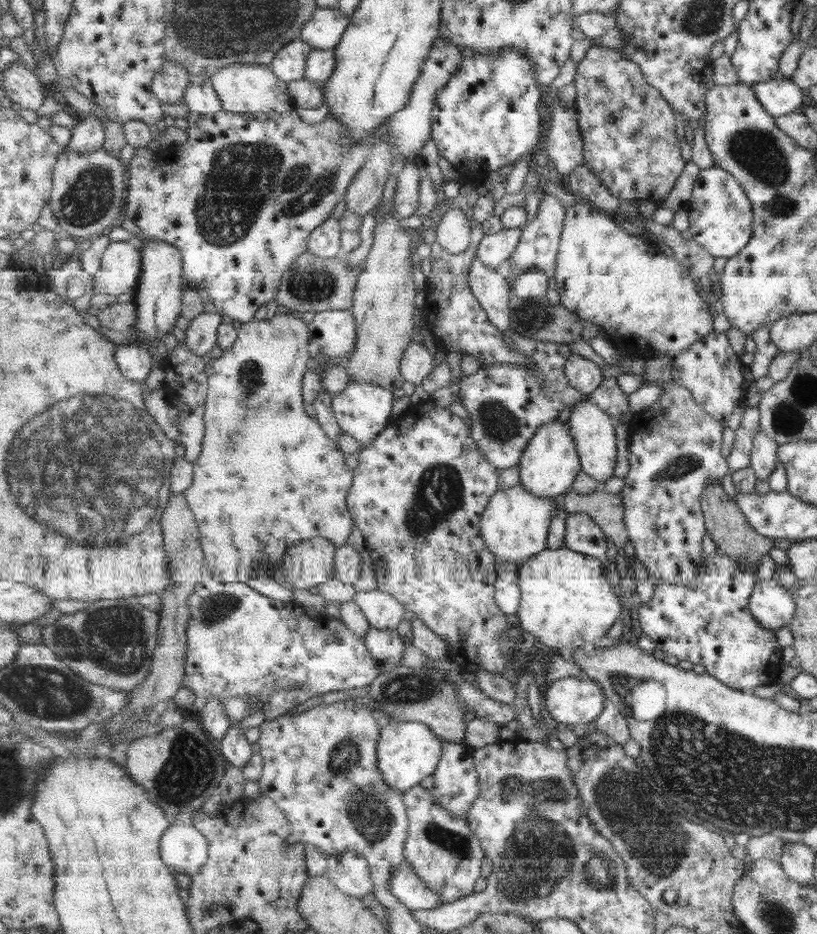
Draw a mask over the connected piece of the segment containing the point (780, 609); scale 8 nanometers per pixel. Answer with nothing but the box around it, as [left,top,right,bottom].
[747,553,795,631]

